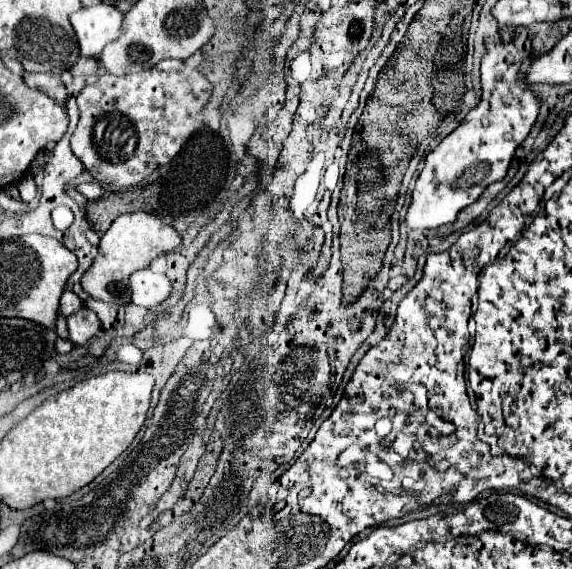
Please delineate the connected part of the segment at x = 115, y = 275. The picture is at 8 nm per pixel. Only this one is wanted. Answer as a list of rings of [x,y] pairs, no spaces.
[[[146,212],[122,214],[112,222],[112,226],[100,238],[98,256],[94,264],[88,268],[88,272],[82,276],[82,288],[96,300],[102,300],[114,306],[126,306],[130,274],[136,270],[148,268],[154,258],[174,250],[176,246],[180,246],[180,242],[182,242],[180,234],[154,214],[146,214]]]

